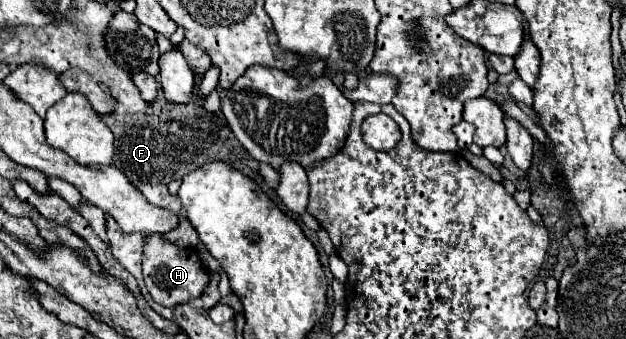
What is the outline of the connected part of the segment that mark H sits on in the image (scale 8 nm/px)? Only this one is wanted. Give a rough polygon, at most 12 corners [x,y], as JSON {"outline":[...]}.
{"outline":[[145,241],[143,277],[165,307],[197,299],[209,273],[195,249]]}

